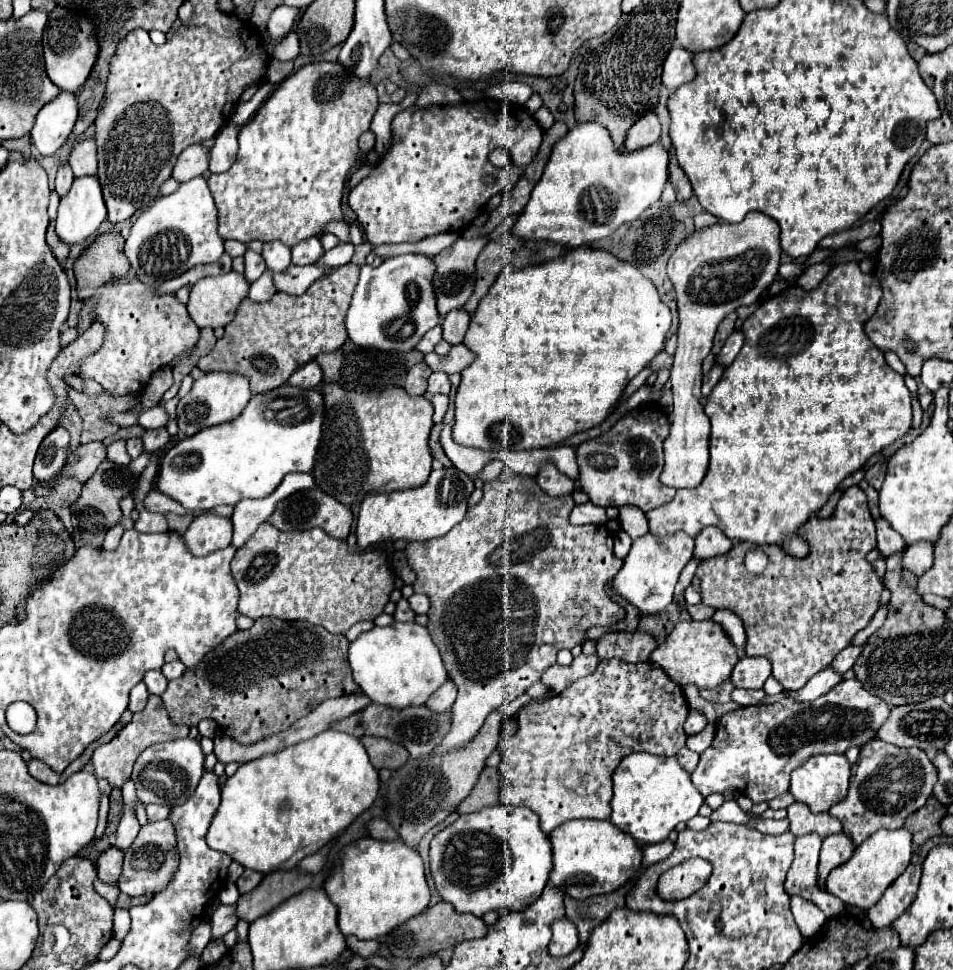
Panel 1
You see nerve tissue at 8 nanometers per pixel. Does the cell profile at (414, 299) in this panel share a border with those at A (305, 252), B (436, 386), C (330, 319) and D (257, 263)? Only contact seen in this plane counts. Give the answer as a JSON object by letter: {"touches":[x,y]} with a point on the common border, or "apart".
{"A":"apart","B":"apart","C":{"touches":[349,305]},"D":"apart"}

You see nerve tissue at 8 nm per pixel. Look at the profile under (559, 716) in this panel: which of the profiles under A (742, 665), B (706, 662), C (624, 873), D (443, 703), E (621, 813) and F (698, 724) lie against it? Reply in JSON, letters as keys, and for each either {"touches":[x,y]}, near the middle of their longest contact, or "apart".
{"A":"apart","B":{"touches":[666,674]},"C":{"touches":[578,819]},"D":"apart","E":{"touches":[618,765]},"F":{"touches":[684,723]}}

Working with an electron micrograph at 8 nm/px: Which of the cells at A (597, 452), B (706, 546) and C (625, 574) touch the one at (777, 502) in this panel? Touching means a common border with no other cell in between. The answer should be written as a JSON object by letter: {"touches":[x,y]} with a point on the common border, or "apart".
{"A":{"touches":[663,505]},"B":{"touches":[719,529]},"C":{"touches":[671,535]}}

